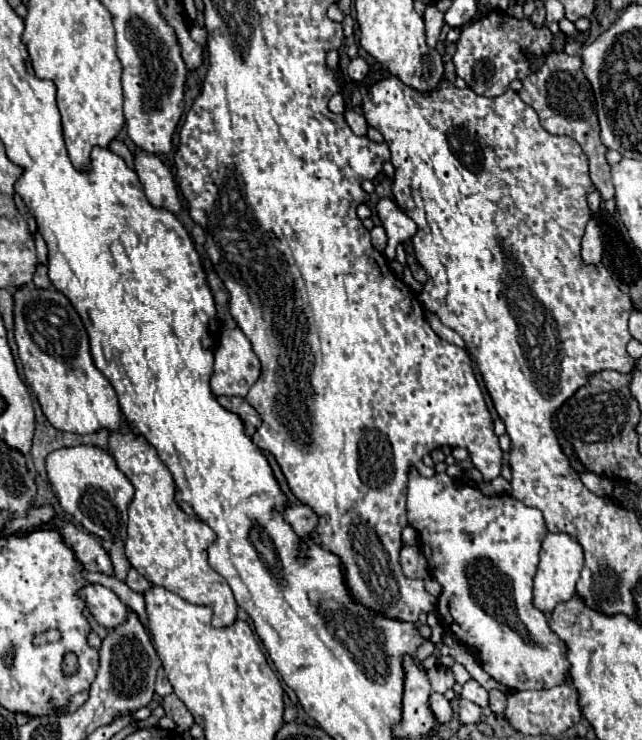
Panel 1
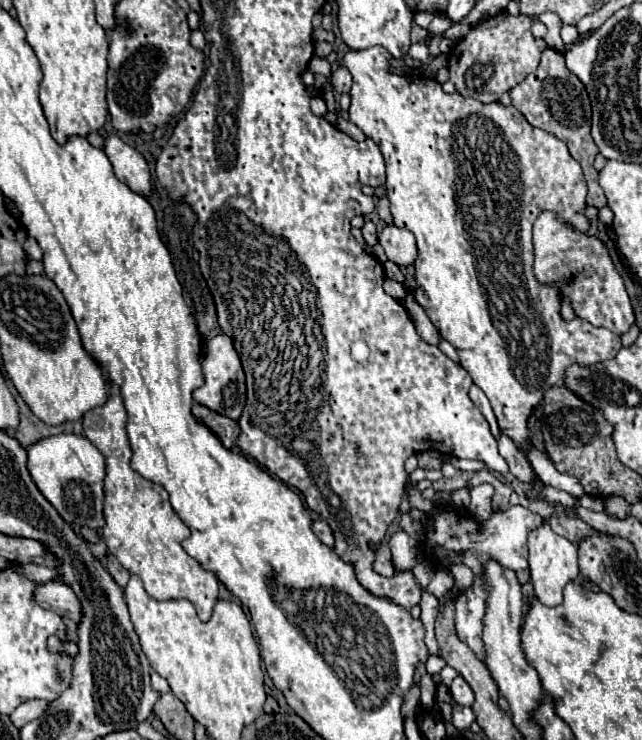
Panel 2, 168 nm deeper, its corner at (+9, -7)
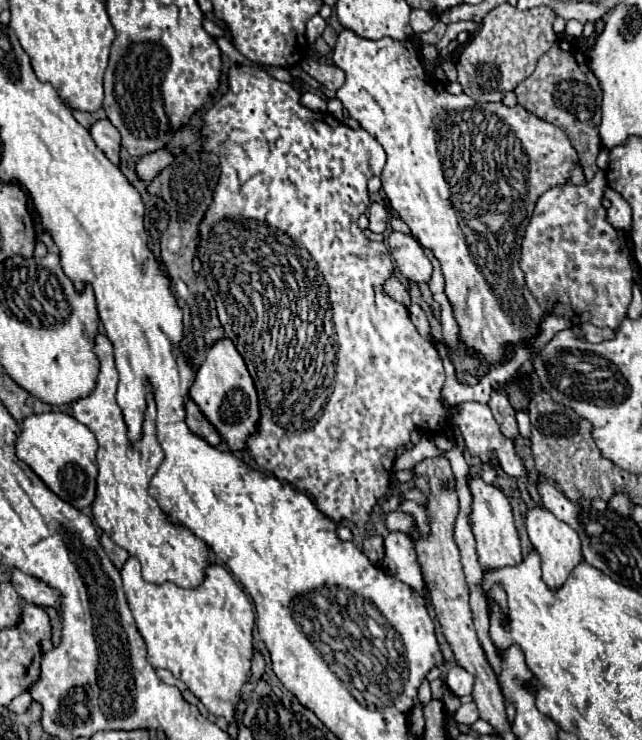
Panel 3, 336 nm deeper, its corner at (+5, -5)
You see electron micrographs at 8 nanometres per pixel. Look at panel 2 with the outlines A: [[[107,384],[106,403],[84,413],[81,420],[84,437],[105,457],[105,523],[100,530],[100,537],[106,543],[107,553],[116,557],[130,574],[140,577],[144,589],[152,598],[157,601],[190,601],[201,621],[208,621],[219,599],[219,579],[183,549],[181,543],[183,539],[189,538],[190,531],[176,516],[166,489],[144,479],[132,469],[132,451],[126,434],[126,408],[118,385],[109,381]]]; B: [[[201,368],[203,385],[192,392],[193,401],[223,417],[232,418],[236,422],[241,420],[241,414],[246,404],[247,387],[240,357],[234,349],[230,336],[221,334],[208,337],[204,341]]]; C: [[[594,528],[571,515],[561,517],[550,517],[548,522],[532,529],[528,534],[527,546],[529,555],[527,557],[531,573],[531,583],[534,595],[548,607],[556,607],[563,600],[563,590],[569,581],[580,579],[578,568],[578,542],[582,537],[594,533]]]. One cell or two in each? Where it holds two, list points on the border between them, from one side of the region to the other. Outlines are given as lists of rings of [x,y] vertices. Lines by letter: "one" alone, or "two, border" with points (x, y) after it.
A: one
B: one
C: two, border (546, 522), (555, 532), (576, 544)

